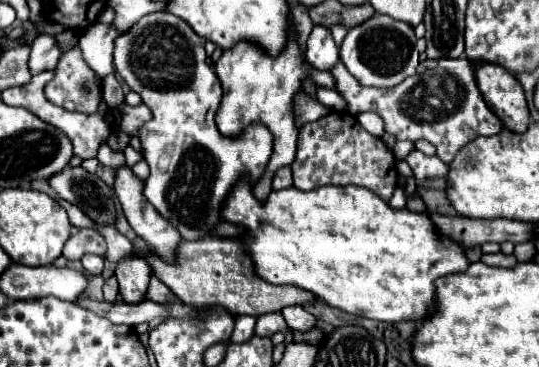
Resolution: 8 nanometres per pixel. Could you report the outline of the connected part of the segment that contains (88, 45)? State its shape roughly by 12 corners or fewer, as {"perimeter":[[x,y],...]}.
{"perimeter":[[91,25],[79,39],[99,77],[113,73],[115,25]]}

